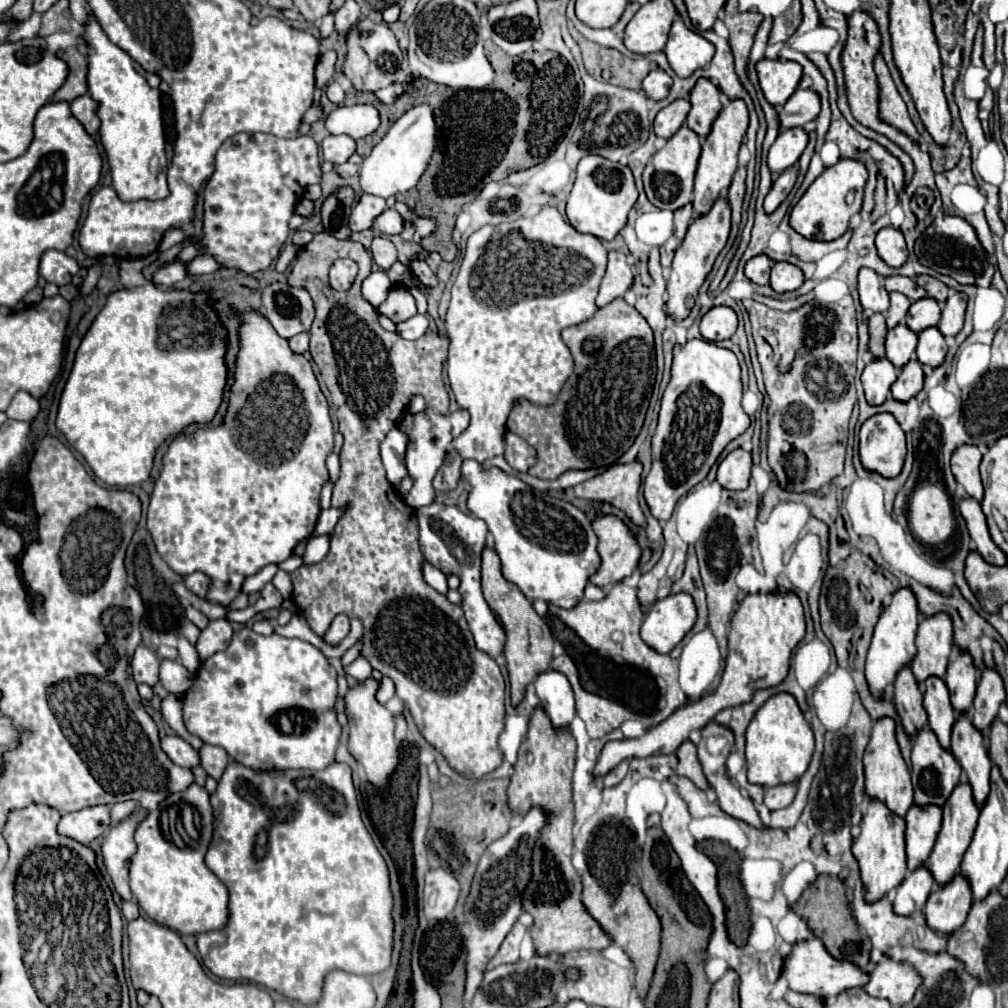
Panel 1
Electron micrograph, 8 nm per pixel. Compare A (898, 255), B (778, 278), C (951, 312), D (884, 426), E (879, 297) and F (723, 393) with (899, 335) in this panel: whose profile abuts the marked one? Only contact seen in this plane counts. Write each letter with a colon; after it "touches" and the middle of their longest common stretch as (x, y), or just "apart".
A: apart
B: apart
C: apart
D: apart
E: apart
F: apart

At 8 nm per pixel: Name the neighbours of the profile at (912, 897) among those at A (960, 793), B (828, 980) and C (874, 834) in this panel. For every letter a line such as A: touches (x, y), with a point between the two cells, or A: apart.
A: touches (930, 873)
B: apart
C: touches (903, 878)

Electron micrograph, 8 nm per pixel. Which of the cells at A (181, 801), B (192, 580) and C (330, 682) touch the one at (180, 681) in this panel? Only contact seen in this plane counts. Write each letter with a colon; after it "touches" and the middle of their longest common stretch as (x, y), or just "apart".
A: apart
B: apart
C: touches (191, 685)

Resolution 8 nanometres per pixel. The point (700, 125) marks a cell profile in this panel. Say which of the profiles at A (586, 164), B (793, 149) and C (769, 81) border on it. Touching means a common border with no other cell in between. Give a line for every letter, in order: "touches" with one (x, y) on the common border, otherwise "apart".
A: apart
B: apart
C: apart

